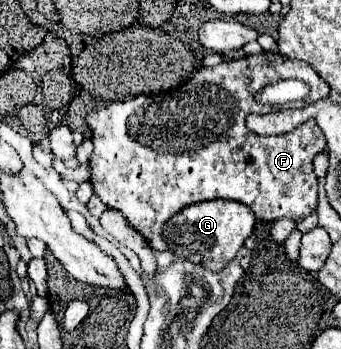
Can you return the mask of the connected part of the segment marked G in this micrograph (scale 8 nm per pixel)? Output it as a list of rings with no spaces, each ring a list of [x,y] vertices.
[[[209,200],[195,206],[191,204],[173,216],[163,228],[163,238],[175,256],[201,264],[211,272],[219,272],[237,254],[245,238],[253,234],[253,228],[255,214],[245,204],[235,200]]]

